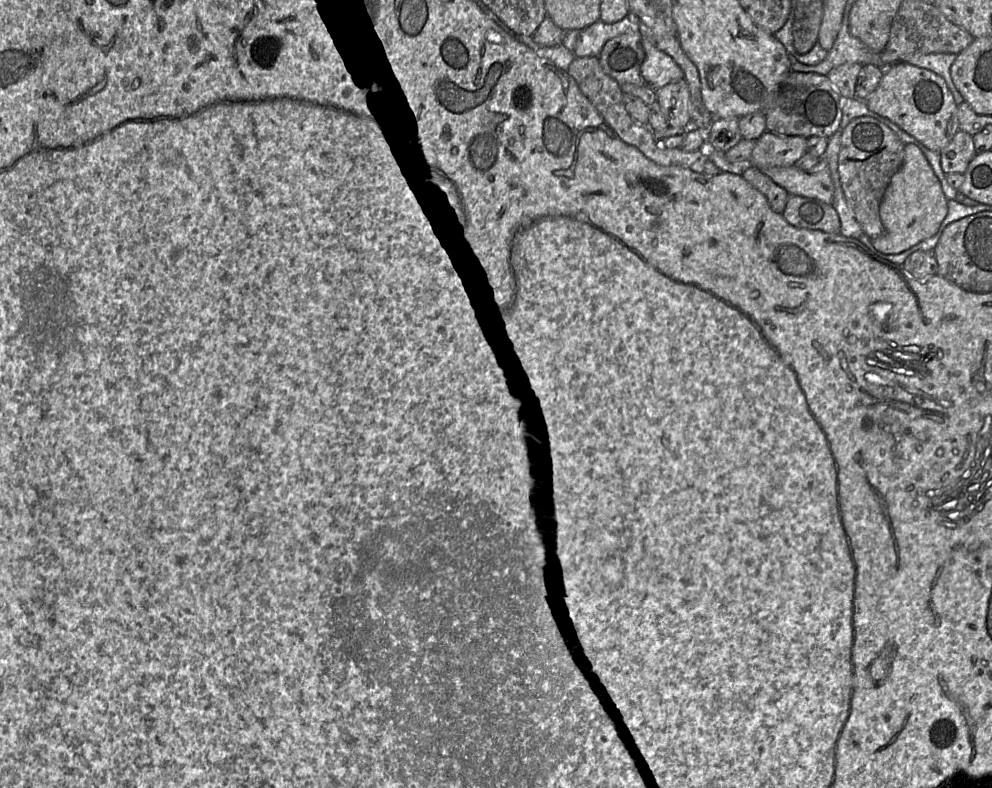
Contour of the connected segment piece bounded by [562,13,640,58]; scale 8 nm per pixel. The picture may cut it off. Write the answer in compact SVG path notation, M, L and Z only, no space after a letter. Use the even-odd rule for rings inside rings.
M629 13L628 16L613 24L606 24L599 20L584 29L567 31L562 44L575 57L598 58L608 40L624 33L639 32L639 29L639 19Z

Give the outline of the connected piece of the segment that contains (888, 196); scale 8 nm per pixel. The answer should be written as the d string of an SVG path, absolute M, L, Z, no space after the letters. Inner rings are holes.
M905 144L902 166L892 177L880 204L883 233L871 238L872 244L884 254L899 254L933 237L947 212L948 199L924 153L914 144Z

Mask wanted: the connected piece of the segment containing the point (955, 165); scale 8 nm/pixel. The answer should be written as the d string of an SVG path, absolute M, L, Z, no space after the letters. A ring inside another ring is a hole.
M959 130L940 152L941 168L946 174L964 173L976 154L973 136Z

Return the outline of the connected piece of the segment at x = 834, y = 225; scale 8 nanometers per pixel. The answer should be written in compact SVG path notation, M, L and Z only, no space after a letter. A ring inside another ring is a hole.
M788 194L782 216L796 228L840 233L841 224L837 211L832 204L819 200Z

